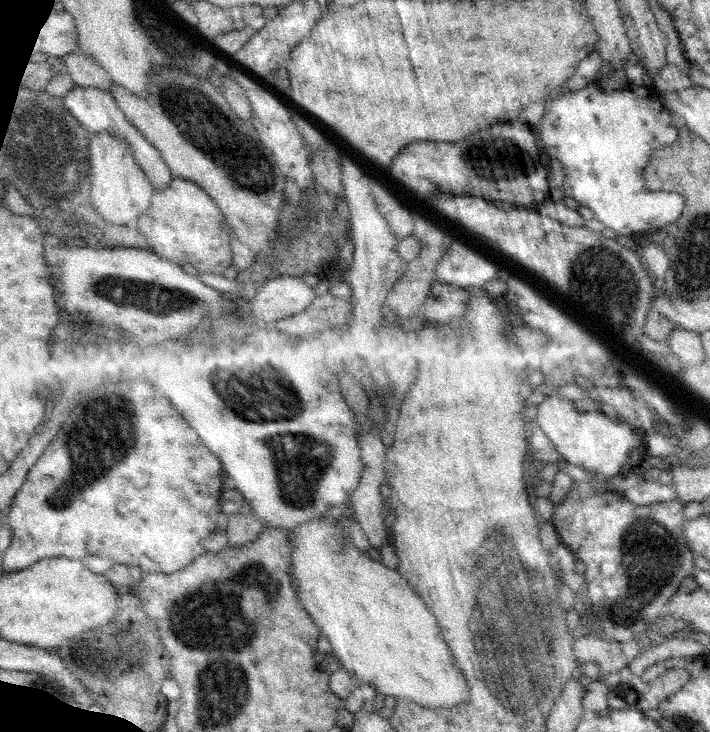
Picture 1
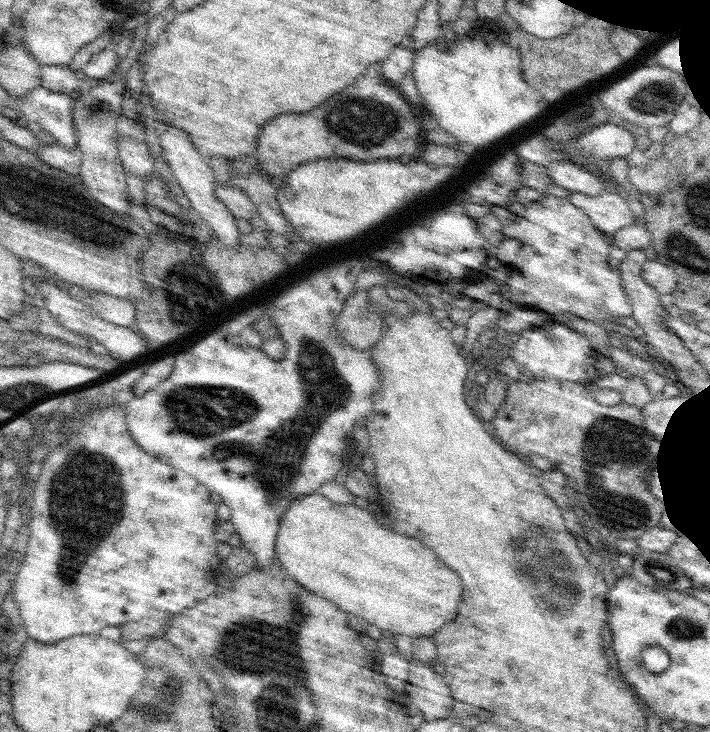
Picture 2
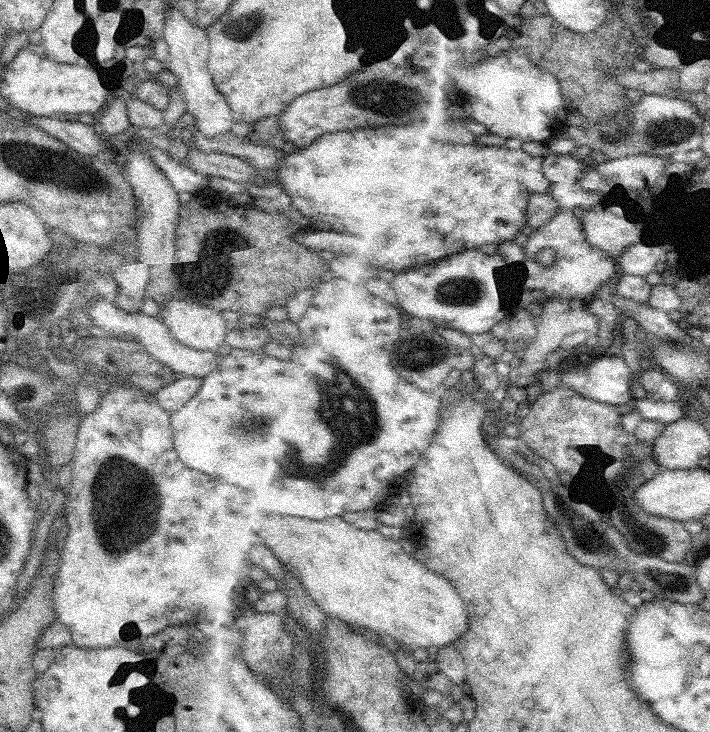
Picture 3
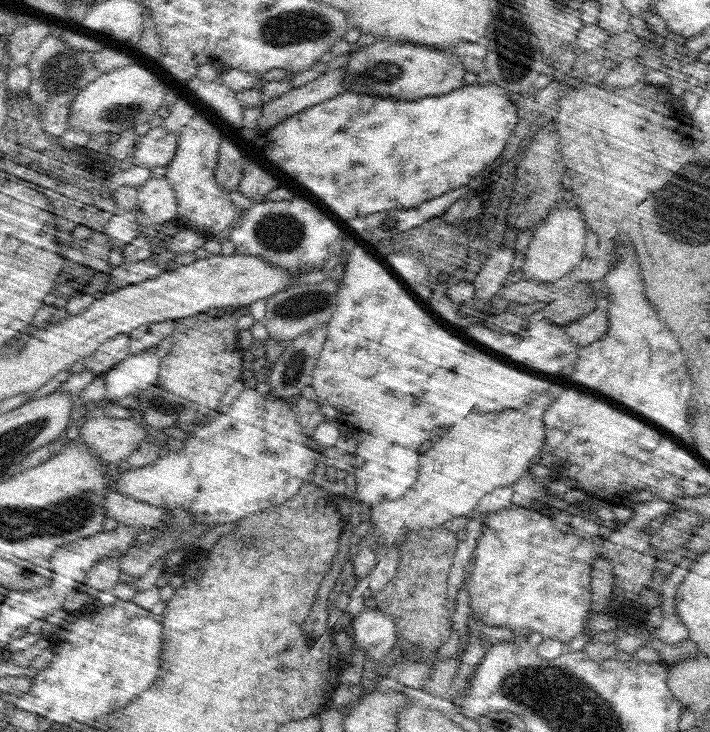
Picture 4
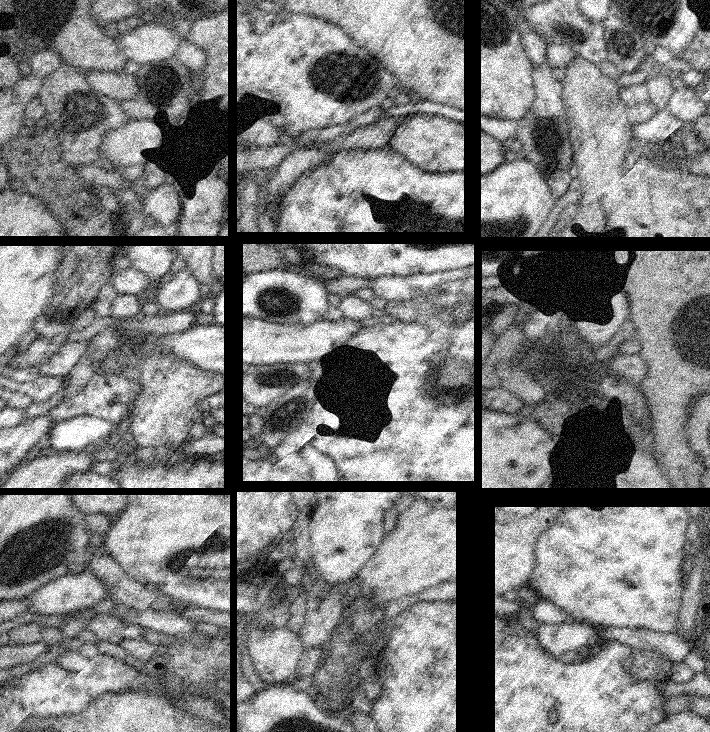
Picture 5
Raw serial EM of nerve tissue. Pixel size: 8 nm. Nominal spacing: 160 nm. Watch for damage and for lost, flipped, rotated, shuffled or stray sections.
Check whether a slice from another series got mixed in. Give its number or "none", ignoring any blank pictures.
none

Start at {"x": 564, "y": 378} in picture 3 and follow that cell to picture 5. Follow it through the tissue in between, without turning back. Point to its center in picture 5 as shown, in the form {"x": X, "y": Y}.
{"x": 82, "y": 431}

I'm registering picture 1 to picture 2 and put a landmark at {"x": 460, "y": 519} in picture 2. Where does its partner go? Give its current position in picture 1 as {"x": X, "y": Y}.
{"x": 456, "y": 575}

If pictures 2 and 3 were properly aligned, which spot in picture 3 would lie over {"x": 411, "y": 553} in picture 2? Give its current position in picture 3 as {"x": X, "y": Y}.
{"x": 445, "y": 584}

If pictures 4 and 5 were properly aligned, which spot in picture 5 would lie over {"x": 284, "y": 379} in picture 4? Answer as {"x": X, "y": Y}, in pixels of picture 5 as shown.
{"x": 256, "y": 446}

